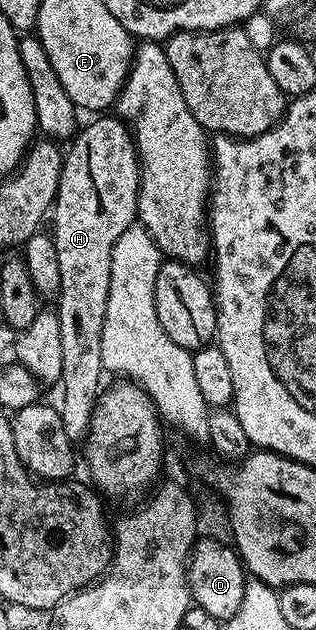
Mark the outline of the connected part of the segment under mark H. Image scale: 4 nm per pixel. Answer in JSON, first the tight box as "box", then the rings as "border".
{"box":[52,117,142,441],"border":[[[110,117],[91,118],[94,120],[87,127],[85,124],[77,138],[69,144],[69,147],[71,146],[70,151],[68,147],[62,160],[60,185],[58,186],[58,192],[54,198],[54,206],[52,208],[52,219],[54,215],[54,259],[58,262],[58,307],[56,306],[56,314],[60,321],[60,345],[64,356],[64,369],[60,380],[60,388],[62,387],[60,410],[64,421],[64,429],[68,429],[68,437],[71,441],[85,440],[86,434],[90,432],[90,418],[94,412],[95,405],[98,403],[100,388],[103,386],[102,375],[104,376],[104,368],[102,365],[102,354],[100,353],[100,341],[104,341],[104,313],[108,309],[108,289],[110,288],[110,278],[112,277],[112,249],[116,245],[116,241],[120,241],[120,233],[124,233],[124,229],[135,226],[138,218],[138,189],[142,185],[138,148],[134,145],[134,136],[131,128],[121,118],[106,118]]]}

